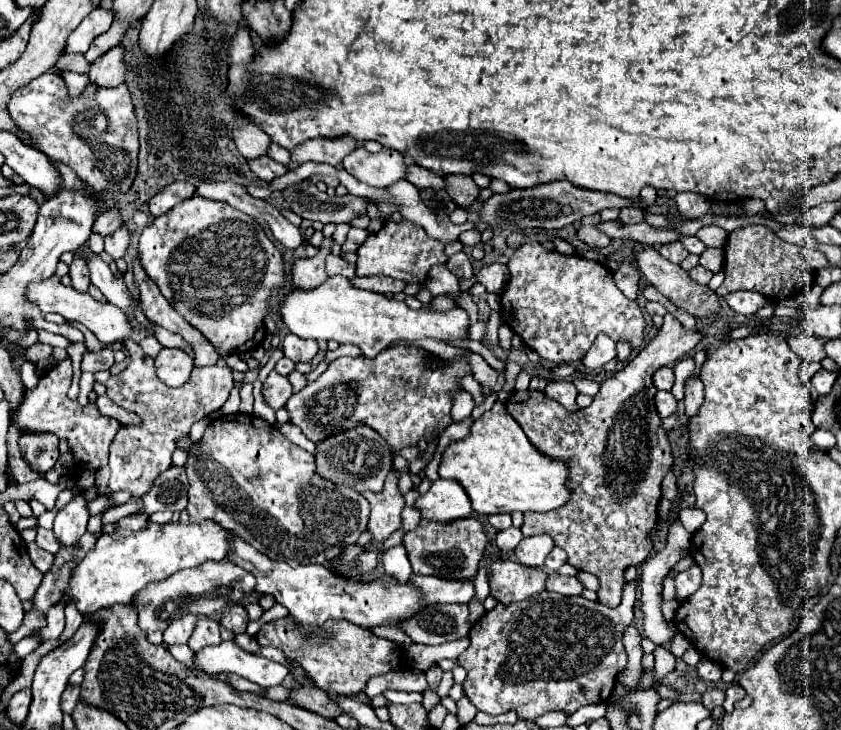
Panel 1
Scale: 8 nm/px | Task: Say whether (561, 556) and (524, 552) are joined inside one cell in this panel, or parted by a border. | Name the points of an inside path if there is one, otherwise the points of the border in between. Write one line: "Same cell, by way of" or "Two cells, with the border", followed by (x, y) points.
Two cells, with the border (543, 569), (545, 561), (549, 556), (549, 553), (551, 553), (551, 551), (556, 546)

